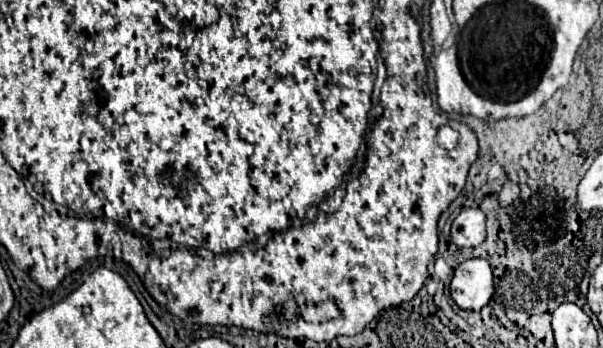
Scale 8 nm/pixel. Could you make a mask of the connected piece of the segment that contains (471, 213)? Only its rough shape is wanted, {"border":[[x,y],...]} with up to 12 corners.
{"border":[[465,208],[453,220],[451,238],[459,248],[485,240],[485,214]]}

